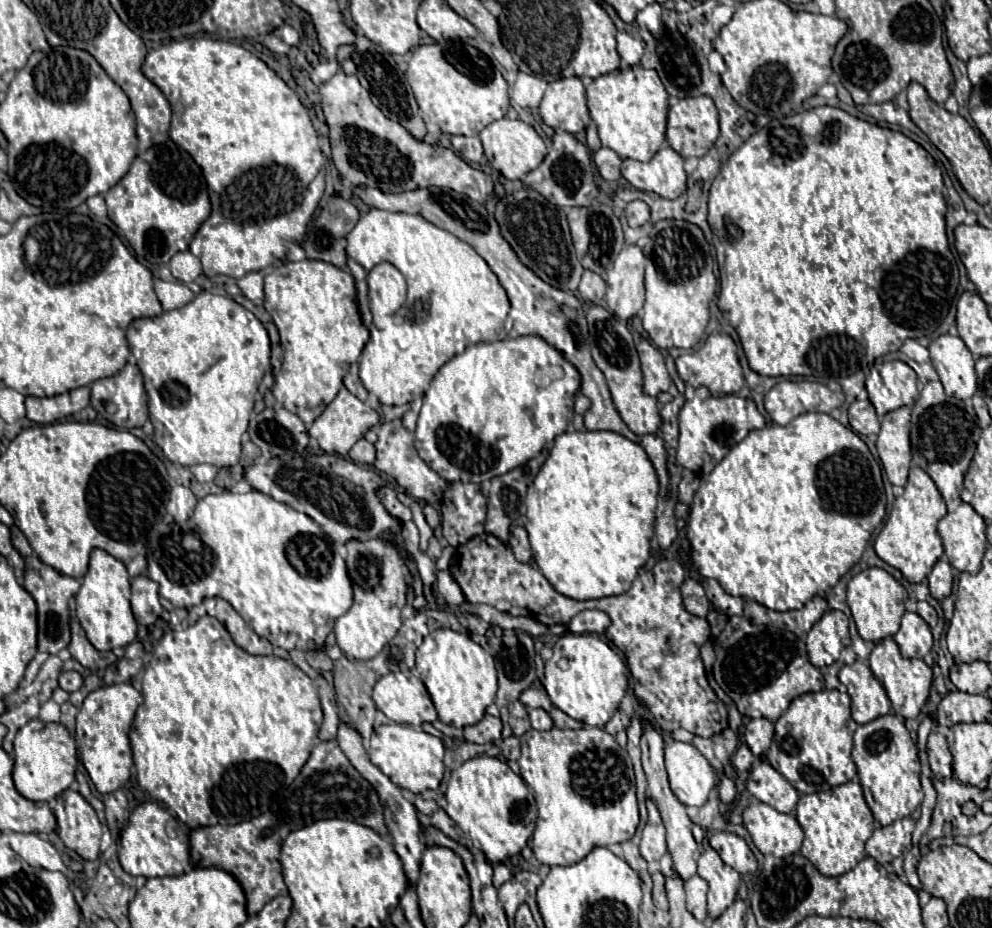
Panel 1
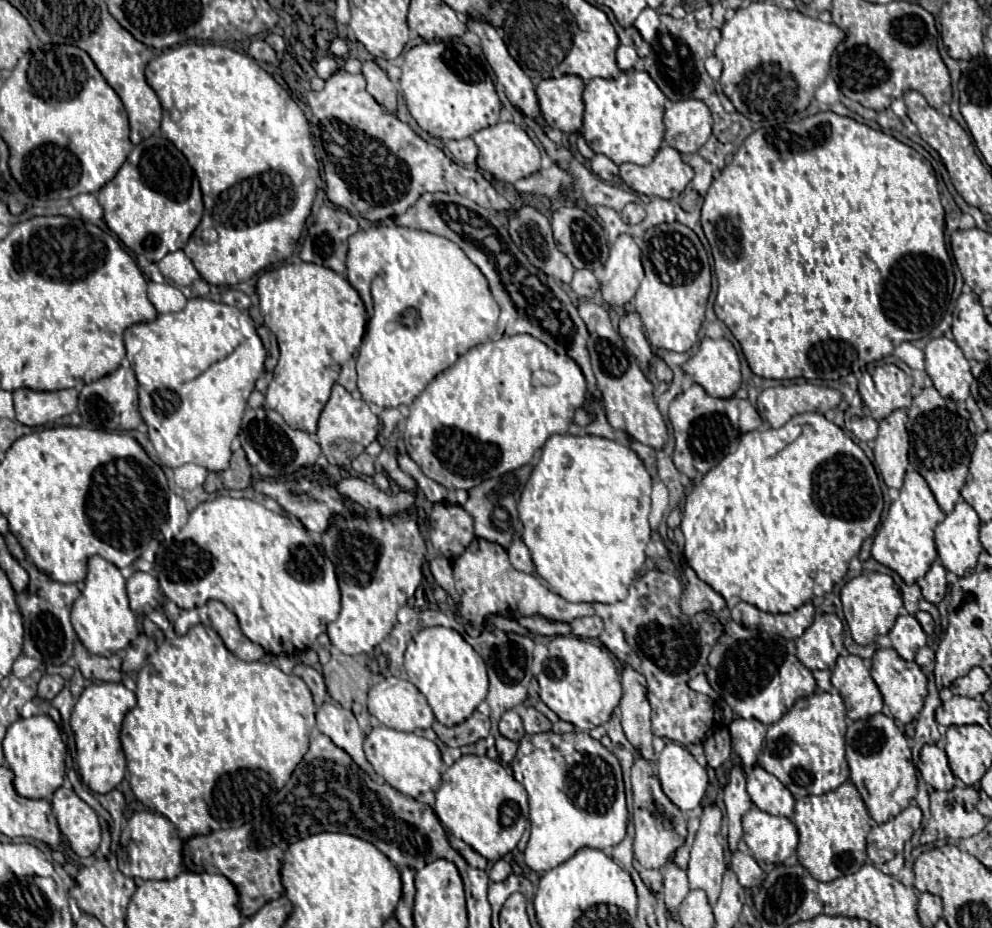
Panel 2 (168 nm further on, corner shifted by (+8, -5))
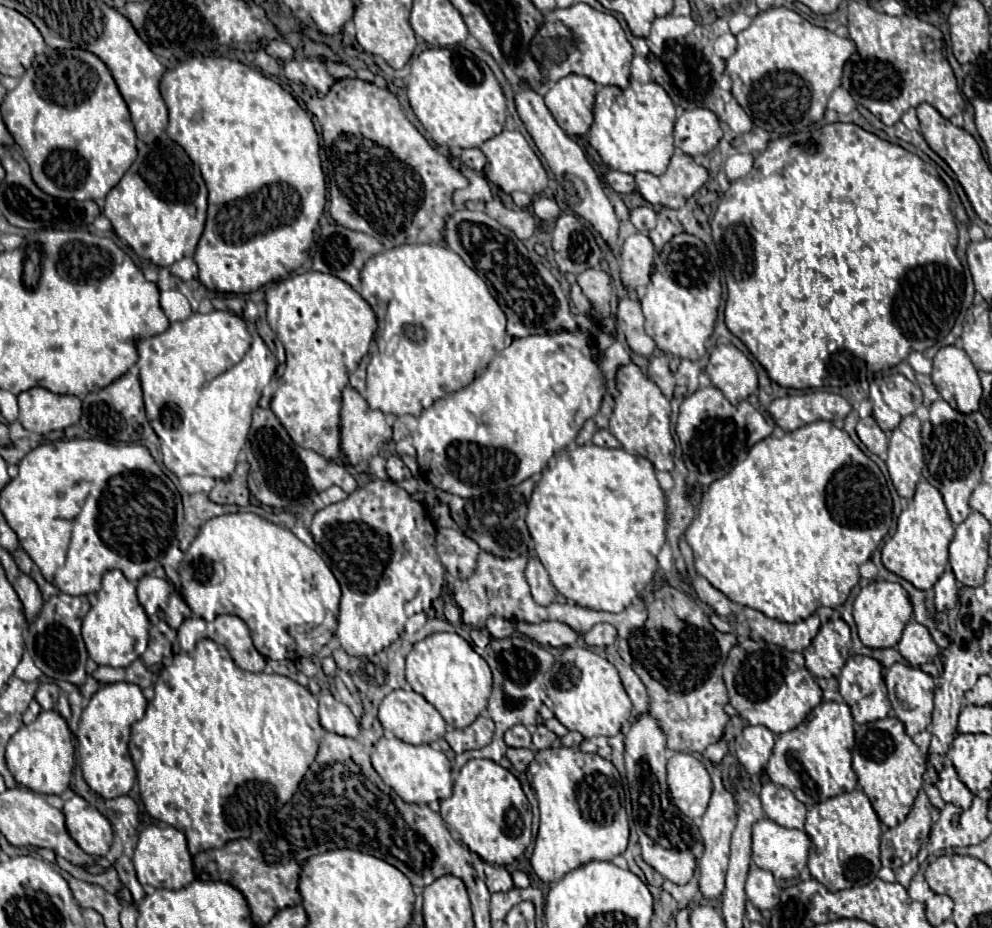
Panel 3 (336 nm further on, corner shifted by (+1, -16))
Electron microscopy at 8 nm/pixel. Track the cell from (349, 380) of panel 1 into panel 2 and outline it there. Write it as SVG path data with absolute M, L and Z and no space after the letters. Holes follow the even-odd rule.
M355 359L347 361L341 369L341 375L339 375L339 383L353 395L357 395L357 373L355 373Z

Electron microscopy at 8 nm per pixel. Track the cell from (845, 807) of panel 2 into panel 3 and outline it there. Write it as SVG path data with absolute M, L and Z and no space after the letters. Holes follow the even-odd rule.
M860 788L816 804L806 816L806 834L812 840L812 848L808 854L810 874L830 892L864 886L876 878L880 870L878 846L882 824L868 796Z

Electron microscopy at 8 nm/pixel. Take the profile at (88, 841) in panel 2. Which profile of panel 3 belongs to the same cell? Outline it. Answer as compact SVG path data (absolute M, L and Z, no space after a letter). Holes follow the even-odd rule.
M74 794L64 802L62 812L66 816L66 828L72 840L86 854L94 858L108 854L112 844L112 826L94 806Z

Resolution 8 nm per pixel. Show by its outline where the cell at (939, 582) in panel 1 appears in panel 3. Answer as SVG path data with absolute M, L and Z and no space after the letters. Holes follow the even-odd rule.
M948 568L940 580L934 584L934 592L936 592L936 598L934 598L934 606L938 612L948 612L952 610L956 604L958 604L958 588L956 588L956 578L954 578L954 572Z

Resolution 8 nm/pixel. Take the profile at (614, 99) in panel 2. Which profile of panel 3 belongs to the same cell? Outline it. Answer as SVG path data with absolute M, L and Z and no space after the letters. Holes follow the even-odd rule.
M632 80L626 90L620 90L618 86L604 86L596 94L594 124L590 128L588 144L614 170L626 174L636 174L638 170L644 170L654 176L660 176L666 172L668 160L674 152L674 120L674 102L656 82L640 84Z

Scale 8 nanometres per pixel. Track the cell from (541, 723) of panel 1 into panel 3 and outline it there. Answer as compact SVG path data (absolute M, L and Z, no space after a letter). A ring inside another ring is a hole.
M536 724L532 730L532 742L538 750L546 750L556 744L556 734L552 730L548 730L544 724Z

